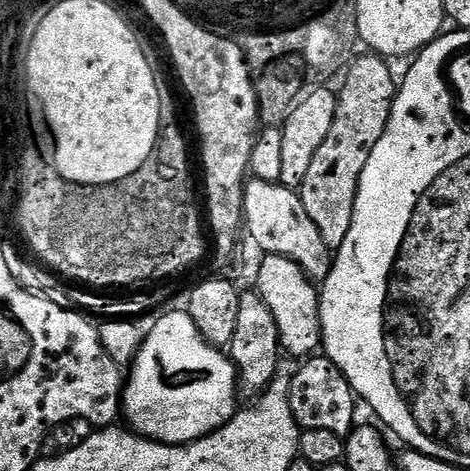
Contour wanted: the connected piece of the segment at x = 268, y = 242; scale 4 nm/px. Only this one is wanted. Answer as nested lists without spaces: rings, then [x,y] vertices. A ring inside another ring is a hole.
[[[251,177],[244,192],[244,230],[263,255],[284,256],[306,271],[311,280],[324,280],[330,274],[332,252],[324,244],[324,236],[304,209],[302,195],[298,190],[289,190],[278,182],[265,182]]]

